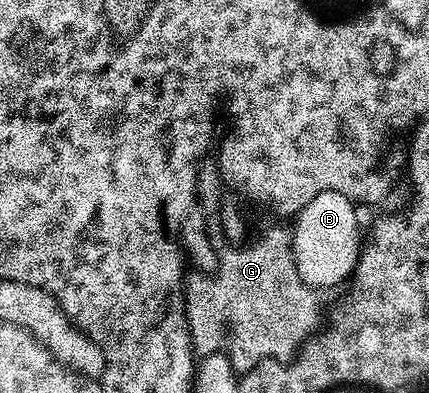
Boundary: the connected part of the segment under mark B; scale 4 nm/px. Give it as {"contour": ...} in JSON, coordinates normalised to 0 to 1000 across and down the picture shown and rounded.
{"contour":[[[760,486],[744,491],[688,552],[681,618],[695,702],[737,740],[776,730],[825,697],[846,628],[828,527],[802,494]]]}

